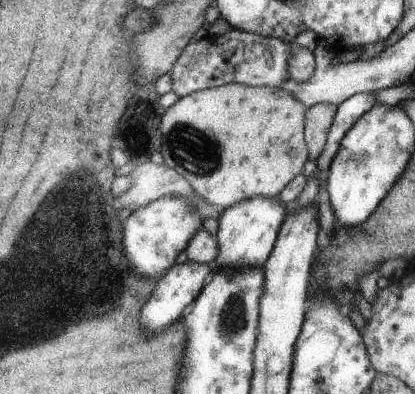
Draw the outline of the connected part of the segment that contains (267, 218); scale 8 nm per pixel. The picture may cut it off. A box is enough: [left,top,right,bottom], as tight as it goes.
[216,195,290,268]

